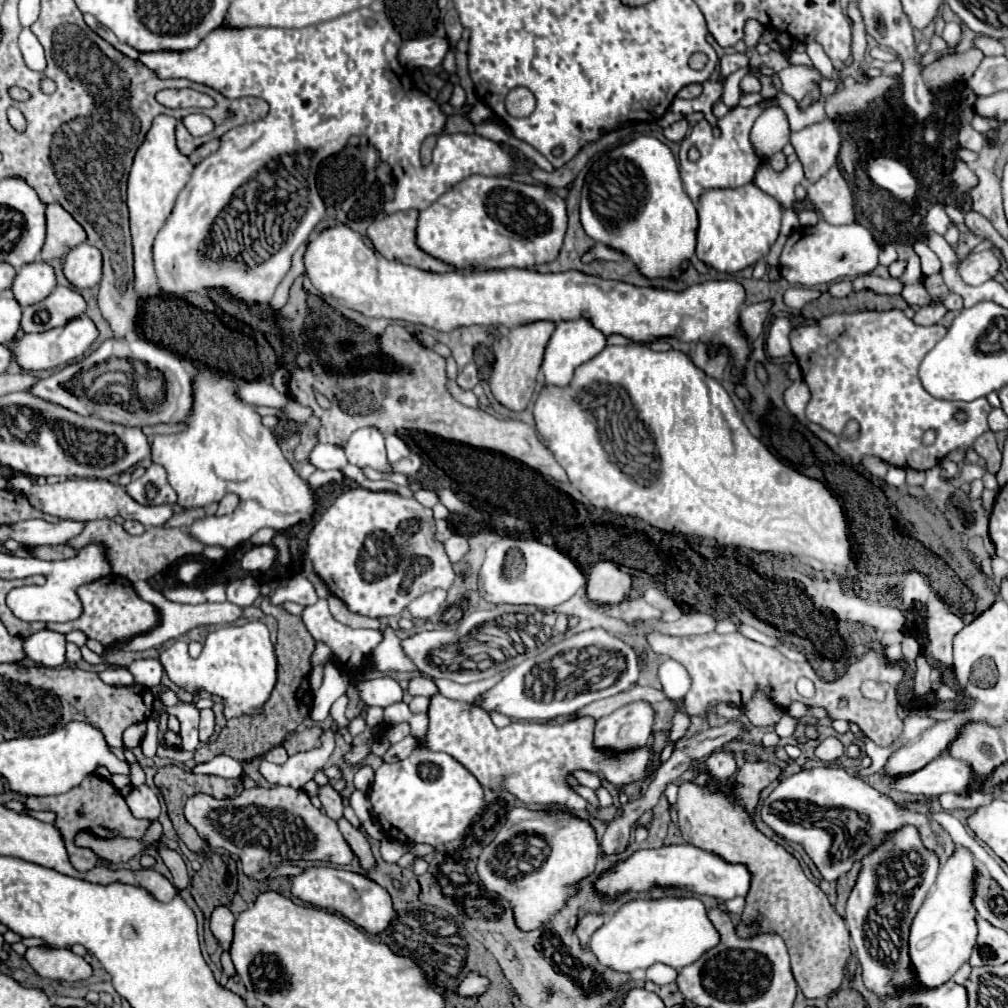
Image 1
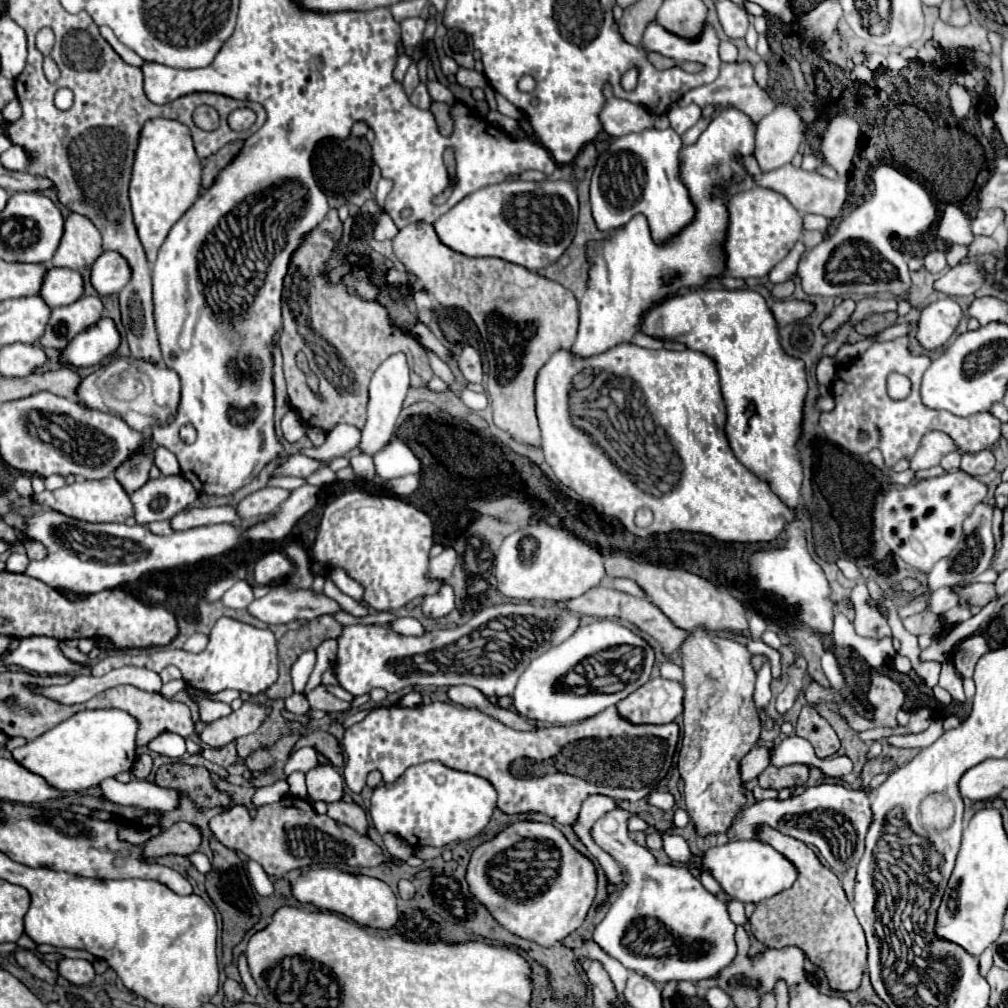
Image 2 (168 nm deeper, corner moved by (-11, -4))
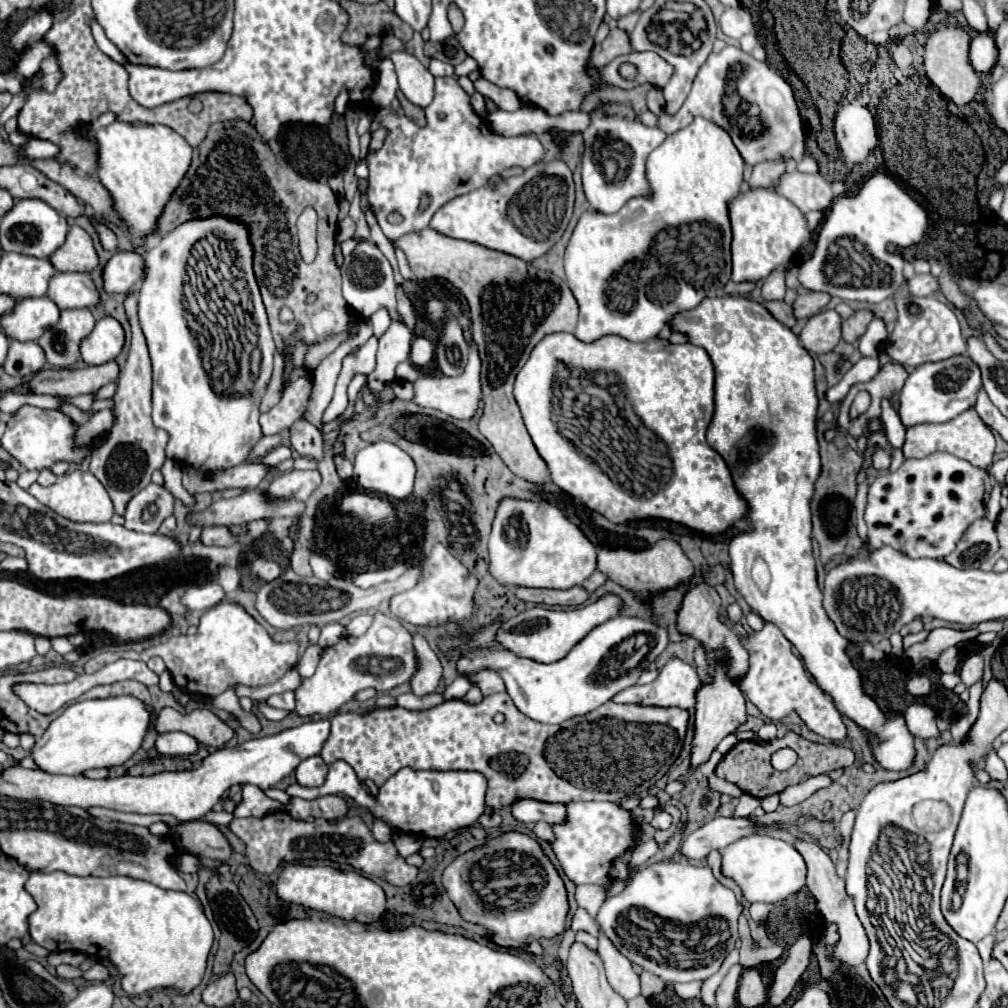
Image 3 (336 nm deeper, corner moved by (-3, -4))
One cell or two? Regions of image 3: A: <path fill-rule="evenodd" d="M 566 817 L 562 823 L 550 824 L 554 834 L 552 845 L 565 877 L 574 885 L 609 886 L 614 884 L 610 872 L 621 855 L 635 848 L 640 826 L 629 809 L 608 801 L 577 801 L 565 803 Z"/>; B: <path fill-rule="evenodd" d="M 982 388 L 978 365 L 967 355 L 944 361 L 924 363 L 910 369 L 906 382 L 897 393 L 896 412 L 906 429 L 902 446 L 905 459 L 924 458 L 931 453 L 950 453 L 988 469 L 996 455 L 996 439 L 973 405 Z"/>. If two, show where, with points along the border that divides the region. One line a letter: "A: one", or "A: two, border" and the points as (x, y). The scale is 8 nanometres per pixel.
A: one
B: two, border (972, 406), (969, 406), (946, 422), (920, 423), (906, 430)

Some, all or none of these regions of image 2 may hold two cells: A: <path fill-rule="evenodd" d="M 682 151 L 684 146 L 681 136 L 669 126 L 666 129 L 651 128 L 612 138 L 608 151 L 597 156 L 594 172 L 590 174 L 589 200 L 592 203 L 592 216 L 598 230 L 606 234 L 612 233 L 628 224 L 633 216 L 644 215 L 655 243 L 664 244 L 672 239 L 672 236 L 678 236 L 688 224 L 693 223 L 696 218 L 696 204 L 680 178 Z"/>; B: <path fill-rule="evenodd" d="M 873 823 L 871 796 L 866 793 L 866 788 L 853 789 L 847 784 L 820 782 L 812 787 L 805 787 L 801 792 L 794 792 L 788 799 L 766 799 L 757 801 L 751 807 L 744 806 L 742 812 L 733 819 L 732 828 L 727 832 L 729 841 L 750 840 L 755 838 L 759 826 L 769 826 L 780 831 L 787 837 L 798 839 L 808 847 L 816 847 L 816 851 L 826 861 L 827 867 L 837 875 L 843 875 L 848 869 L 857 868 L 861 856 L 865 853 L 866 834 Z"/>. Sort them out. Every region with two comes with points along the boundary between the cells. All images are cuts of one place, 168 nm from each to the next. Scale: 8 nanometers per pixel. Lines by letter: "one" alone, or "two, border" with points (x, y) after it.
A: one
B: one

